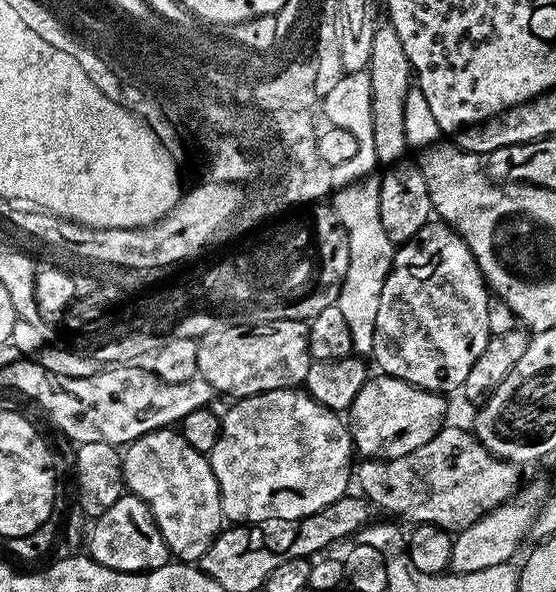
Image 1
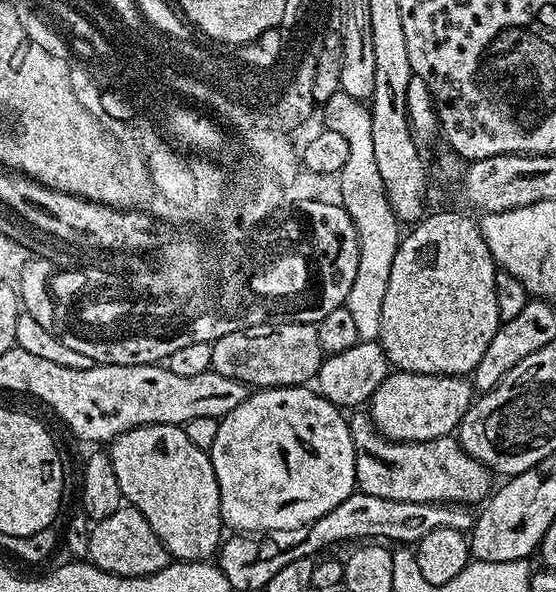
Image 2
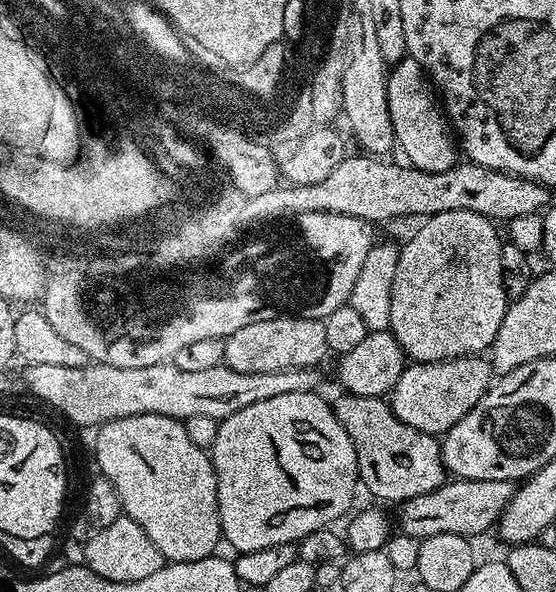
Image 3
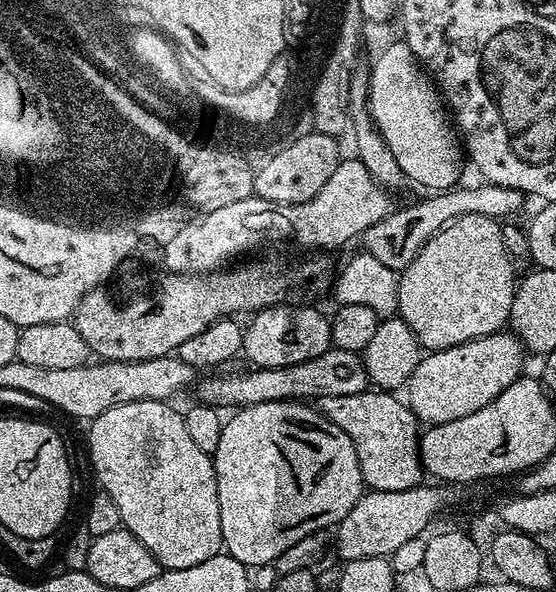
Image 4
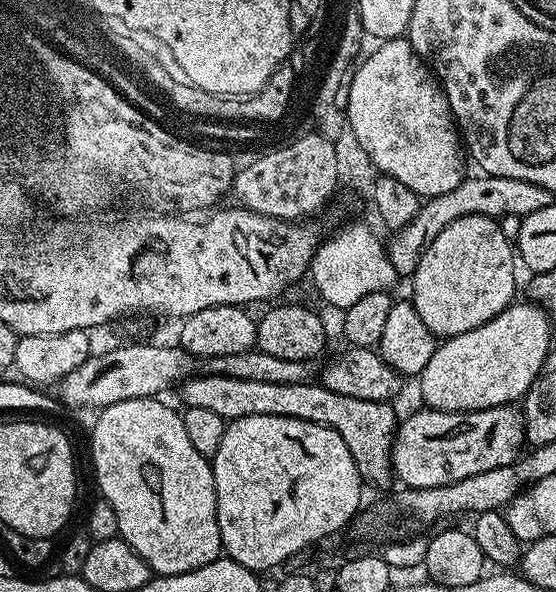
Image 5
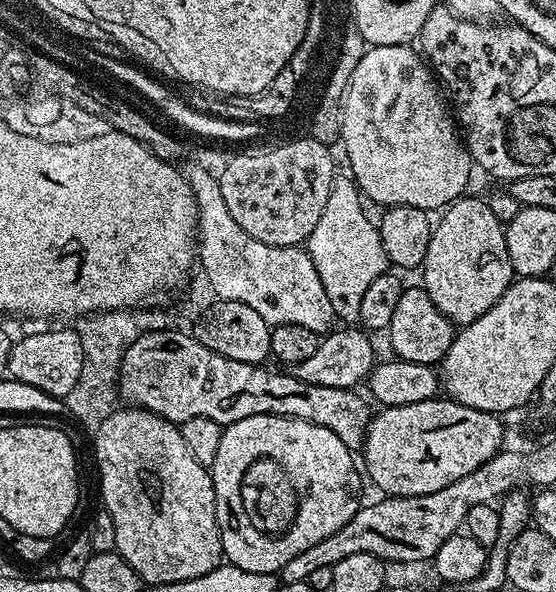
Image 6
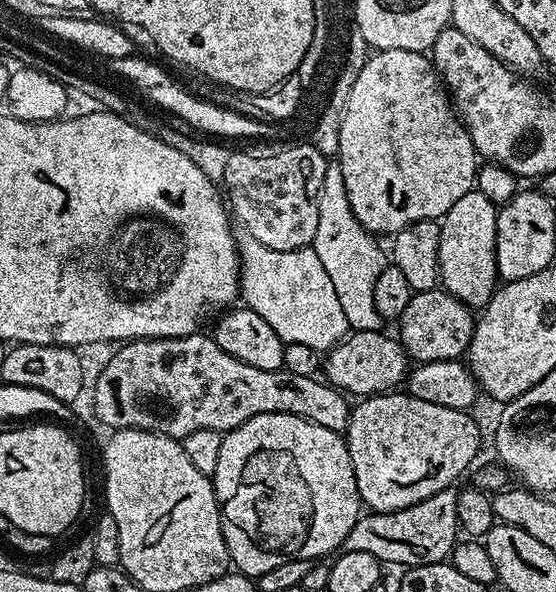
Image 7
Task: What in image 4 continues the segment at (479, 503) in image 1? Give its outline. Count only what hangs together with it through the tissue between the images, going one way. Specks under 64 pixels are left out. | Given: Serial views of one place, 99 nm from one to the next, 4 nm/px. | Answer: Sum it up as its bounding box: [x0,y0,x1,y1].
[318,390,422,491]

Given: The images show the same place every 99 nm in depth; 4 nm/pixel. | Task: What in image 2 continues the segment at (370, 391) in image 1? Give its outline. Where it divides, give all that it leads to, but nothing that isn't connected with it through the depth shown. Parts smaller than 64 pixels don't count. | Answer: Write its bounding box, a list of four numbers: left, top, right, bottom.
[372,370,474,444]

